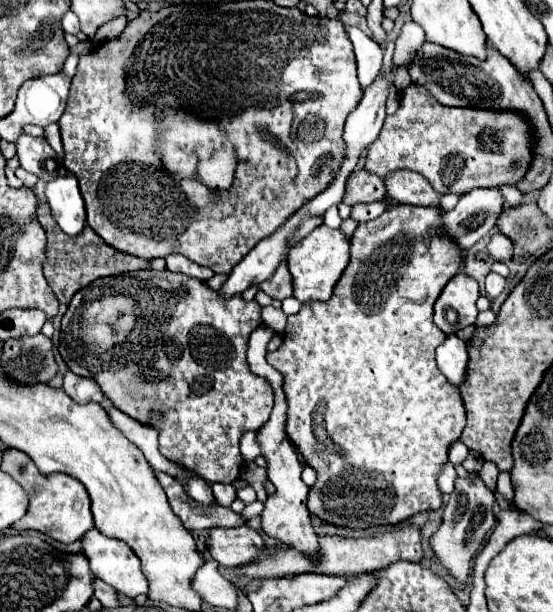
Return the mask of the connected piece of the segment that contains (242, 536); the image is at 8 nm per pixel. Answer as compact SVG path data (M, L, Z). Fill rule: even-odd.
M241 525L235 529L211 529L209 553L221 565L243 567L255 561L255 549L265 549L265 543L261 535L249 525Z

